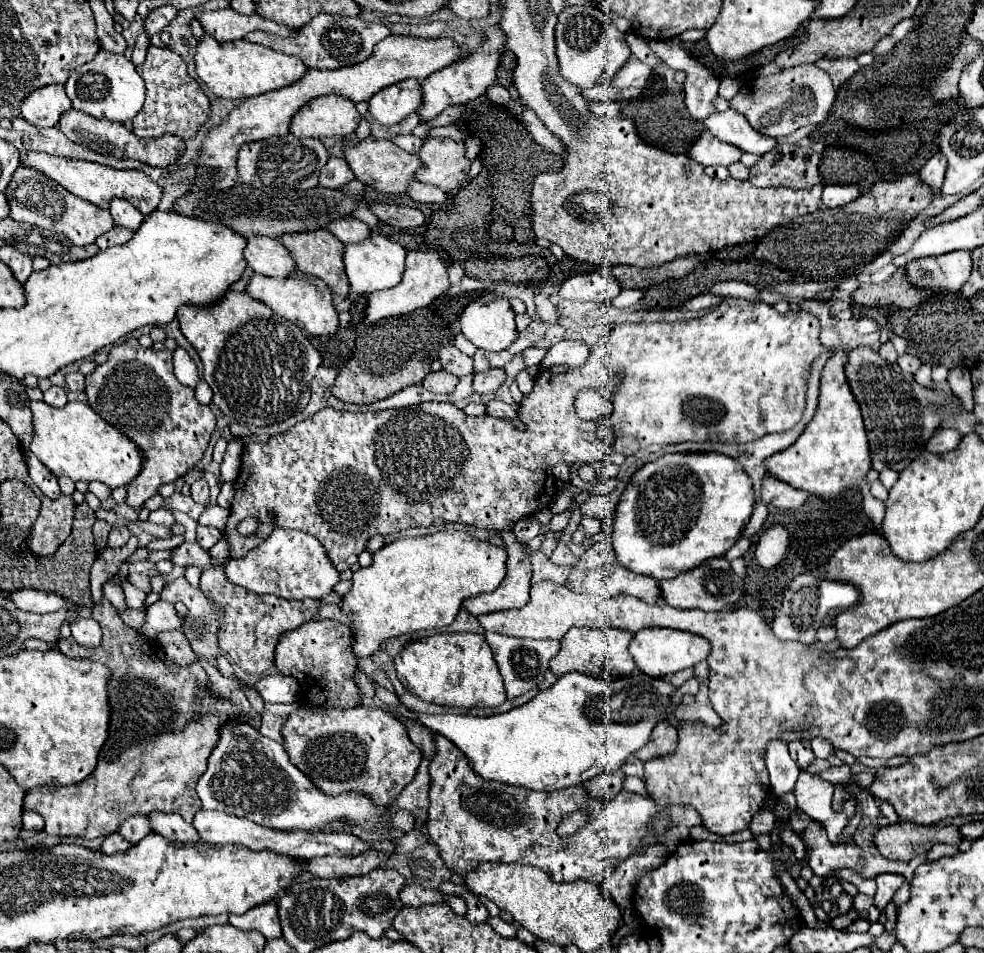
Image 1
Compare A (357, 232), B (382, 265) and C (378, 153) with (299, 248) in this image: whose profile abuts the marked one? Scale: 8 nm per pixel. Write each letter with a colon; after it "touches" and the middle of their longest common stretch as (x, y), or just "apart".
A: touches (334, 235)
B: touches (344, 269)
C: apart

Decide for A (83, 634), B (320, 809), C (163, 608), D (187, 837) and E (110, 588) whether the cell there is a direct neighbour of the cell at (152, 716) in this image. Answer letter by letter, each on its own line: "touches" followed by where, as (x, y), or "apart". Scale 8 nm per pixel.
A: touches (101, 638)
B: touches (209, 756)
C: touches (142, 639)
D: touches (172, 813)
E: touches (111, 603)

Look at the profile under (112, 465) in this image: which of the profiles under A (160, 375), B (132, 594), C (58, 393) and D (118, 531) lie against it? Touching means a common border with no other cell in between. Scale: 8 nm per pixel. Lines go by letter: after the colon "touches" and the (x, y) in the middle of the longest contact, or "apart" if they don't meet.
A: touches (125, 435)
B: apart
C: touches (53, 406)
D: apart

